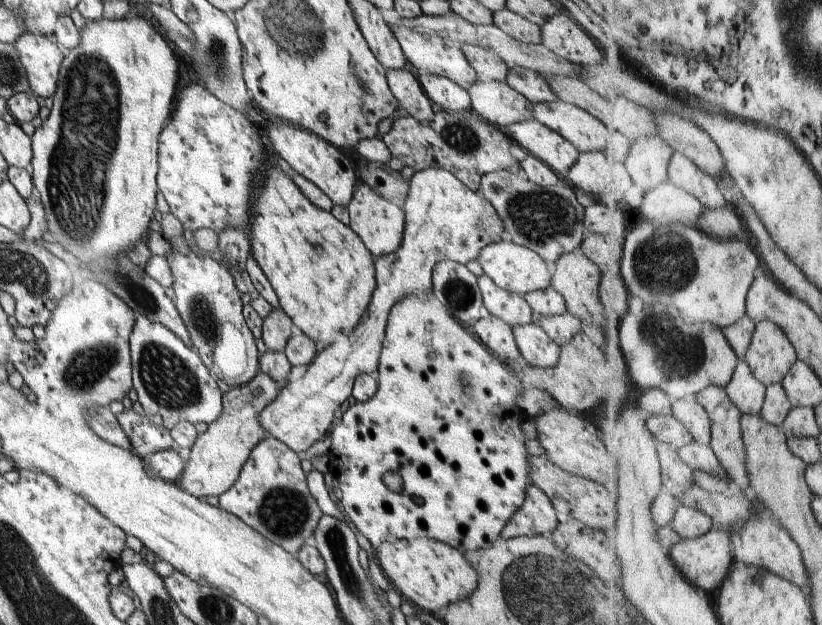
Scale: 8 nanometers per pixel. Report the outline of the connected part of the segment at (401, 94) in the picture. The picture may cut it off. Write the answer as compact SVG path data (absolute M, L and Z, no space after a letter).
M406 68L388 69L386 80L400 108L421 123L432 120L432 102L424 92L419 80Z

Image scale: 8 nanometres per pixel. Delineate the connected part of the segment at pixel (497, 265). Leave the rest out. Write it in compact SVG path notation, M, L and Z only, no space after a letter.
M514 241L490 243L480 251L477 258L484 274L493 283L508 292L525 295L532 291L542 290L551 286L552 276L546 261L529 248L520 246Z

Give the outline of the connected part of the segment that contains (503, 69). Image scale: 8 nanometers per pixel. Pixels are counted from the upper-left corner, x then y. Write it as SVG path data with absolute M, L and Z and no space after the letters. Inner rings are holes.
M468 43L459 44L470 66L477 72L478 80L494 79L506 81L509 68L507 64L490 49Z

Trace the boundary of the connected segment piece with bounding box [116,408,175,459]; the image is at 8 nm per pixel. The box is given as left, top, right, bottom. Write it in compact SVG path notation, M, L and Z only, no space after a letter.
M127 408L117 414L116 418L129 438L132 450L142 459L148 458L152 452L172 449L174 446L171 432L158 420L152 422L148 415L141 416Z

